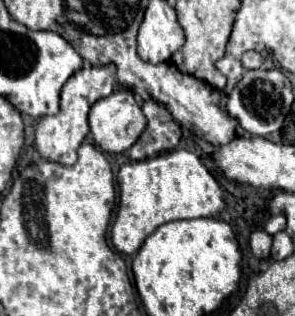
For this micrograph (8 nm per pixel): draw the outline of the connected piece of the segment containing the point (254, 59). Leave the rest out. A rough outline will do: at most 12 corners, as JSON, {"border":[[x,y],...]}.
{"border":[[259,52],[243,54],[243,68],[261,68],[263,58]]}

